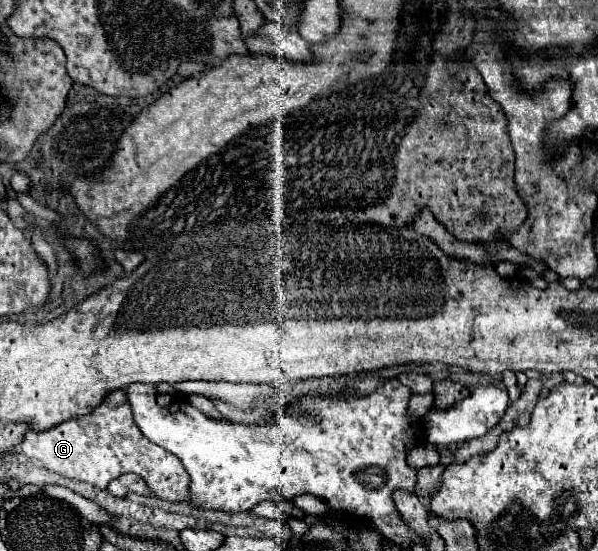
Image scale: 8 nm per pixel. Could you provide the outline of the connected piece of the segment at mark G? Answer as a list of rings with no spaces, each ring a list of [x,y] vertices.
[[[120,389],[106,395],[104,401],[88,415],[58,423],[46,431],[30,429],[30,433],[24,435],[20,449],[30,459],[38,459],[48,471],[88,483],[96,489],[106,489],[108,483],[122,473],[136,473],[148,483],[156,497],[168,501],[186,499],[188,473],[180,459],[142,435],[132,419],[130,403]]]

